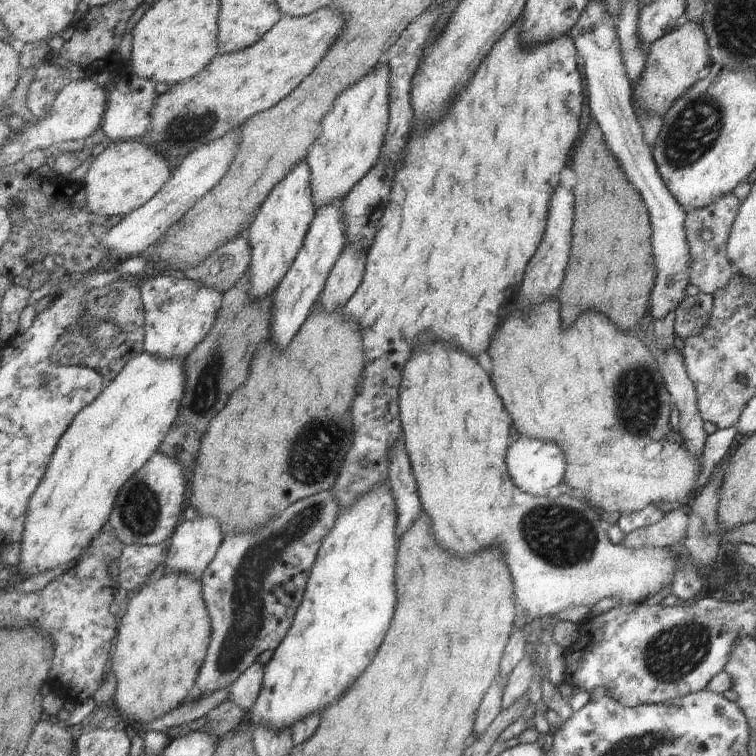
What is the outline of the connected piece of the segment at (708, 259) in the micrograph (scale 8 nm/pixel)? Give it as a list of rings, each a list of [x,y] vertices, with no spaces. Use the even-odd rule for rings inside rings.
[[[731,190],[705,207],[693,208],[684,212],[683,231],[690,261],[688,282],[705,295],[711,296],[717,290],[724,288],[733,275],[732,264],[726,256],[726,241],[739,204],[739,200]]]

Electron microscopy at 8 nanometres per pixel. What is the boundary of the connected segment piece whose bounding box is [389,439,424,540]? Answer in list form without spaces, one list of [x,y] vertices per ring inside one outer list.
[[[402,439],[393,450],[392,465],[389,466],[390,487],[397,501],[397,538],[401,540],[405,532],[417,522],[423,514],[423,506],[417,490],[417,481],[413,474],[413,465]]]

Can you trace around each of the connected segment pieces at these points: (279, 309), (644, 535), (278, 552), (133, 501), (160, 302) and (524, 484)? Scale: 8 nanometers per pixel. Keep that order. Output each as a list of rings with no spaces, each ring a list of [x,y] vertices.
[[[337,198],[335,202],[323,206],[316,211],[309,229],[308,237],[305,238],[304,248],[301,249],[297,260],[293,262],[284,281],[276,288],[273,298],[273,318],[270,339],[285,348],[291,344],[295,334],[304,328],[305,322],[316,308],[321,293],[324,292],[326,282],[332,273],[333,267],[340,260],[344,252],[345,244],[348,242],[347,230],[345,230],[344,202]]]
[[[686,504],[665,508],[665,514],[659,522],[624,534],[619,545],[626,550],[636,550],[669,547],[674,543],[682,542],[687,524],[686,510]]]
[[[323,491],[289,506],[269,526],[224,538],[202,578],[214,634],[196,684],[201,696],[230,688],[265,650],[279,648],[288,636],[304,601],[317,553],[332,533],[339,510],[335,494]]]
[[[158,452],[121,489],[109,525],[125,545],[159,545],[176,533],[182,516],[187,484],[185,467],[172,456]]]
[[[157,276],[142,280],[140,285],[146,308],[145,338],[142,351],[157,358],[186,358],[212,332],[216,318],[224,305],[219,288],[209,288],[205,282],[175,276]]]
[[[529,437],[520,440],[515,438],[508,449],[509,475],[513,483],[525,493],[538,497],[547,497],[550,488],[561,486],[564,481],[564,471],[567,469],[567,459],[561,446],[542,439],[530,439]]]

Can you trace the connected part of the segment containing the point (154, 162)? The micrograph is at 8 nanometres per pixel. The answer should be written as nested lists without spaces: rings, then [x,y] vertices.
[[[145,139],[113,141],[99,156],[95,156],[87,176],[81,180],[81,185],[87,190],[87,208],[93,214],[106,217],[131,214],[163,190],[171,180],[172,172],[167,158]]]

